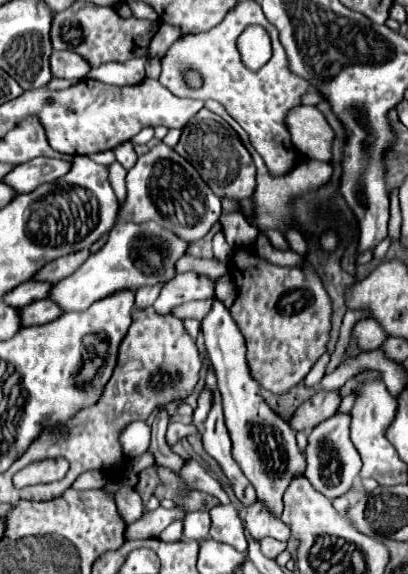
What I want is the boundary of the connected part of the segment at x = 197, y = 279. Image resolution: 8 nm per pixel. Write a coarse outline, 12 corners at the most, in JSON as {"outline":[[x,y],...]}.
{"outline":[[177,274],[161,288],[153,308],[171,314],[175,306],[213,298],[215,282]]}

